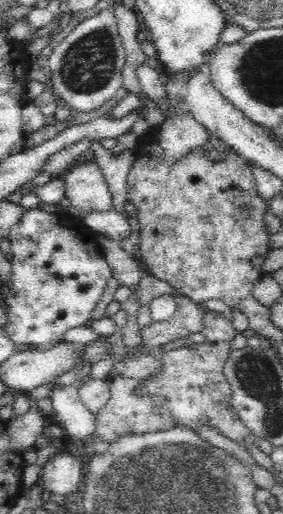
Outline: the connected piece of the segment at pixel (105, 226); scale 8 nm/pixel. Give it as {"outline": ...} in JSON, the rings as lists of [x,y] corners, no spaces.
{"outline":[[[115,209],[109,212],[82,213],[81,220],[92,231],[103,233],[103,236],[118,242],[125,240],[131,232],[131,225],[125,214],[118,213]]]}

